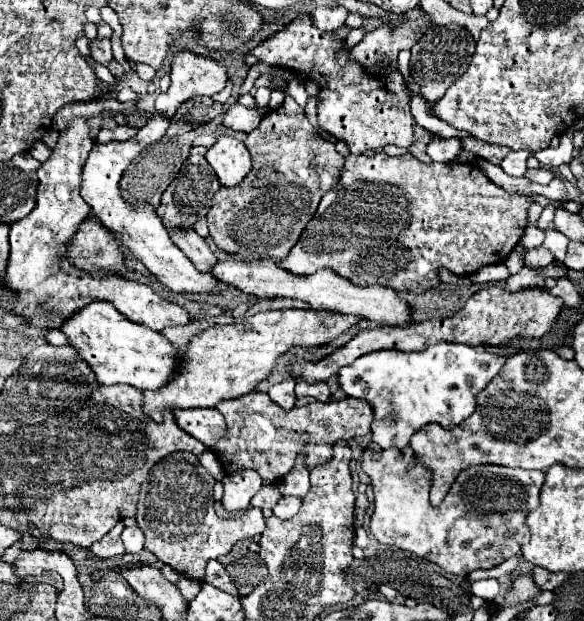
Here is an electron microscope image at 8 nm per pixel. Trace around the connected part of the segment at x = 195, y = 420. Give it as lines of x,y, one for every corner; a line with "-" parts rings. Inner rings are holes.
178,409
176,423
192,437
212,447
226,435
226,419
216,409

